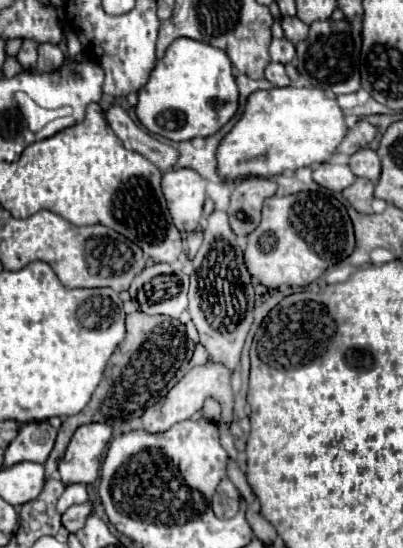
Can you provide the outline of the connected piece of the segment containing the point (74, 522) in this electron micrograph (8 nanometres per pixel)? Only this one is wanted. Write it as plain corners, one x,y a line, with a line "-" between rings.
84,502
84,504
78,504
78,506
70,506
62,514
62,526
68,532
76,532
76,530
80,530
84,526
88,514
92,514
92,504
90,502

